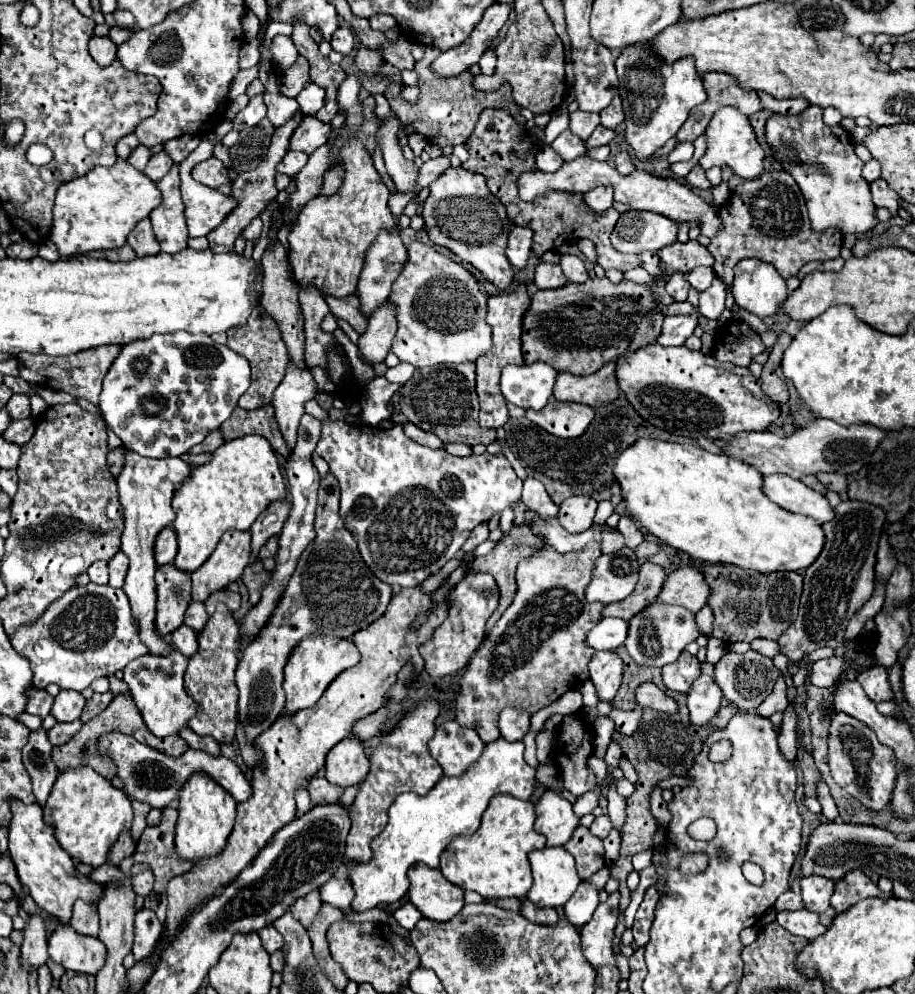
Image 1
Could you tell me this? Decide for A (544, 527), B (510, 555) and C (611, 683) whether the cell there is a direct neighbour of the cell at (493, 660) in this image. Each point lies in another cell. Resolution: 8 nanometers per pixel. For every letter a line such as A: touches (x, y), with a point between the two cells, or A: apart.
A: touches (569, 551)
B: touches (516, 588)
C: touches (588, 665)

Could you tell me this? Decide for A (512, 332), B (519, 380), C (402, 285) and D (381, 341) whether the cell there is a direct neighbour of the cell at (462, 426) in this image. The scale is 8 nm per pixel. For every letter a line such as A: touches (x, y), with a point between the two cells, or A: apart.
A: touches (479, 402)
B: apart
C: touches (447, 363)
D: apart

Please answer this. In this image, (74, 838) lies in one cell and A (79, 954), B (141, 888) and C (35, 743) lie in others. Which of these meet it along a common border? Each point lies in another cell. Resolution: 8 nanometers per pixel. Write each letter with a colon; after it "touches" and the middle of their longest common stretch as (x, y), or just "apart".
A: apart
B: apart
C: touches (51, 789)

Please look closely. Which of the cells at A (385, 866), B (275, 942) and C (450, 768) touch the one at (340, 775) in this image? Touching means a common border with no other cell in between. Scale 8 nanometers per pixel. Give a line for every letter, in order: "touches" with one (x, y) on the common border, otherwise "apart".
A: apart
B: apart
C: apart

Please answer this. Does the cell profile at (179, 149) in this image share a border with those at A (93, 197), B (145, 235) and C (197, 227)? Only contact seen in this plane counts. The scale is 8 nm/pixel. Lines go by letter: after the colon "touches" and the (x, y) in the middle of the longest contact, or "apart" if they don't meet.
A: touches (169, 155)
B: apart
C: touches (192, 150)

